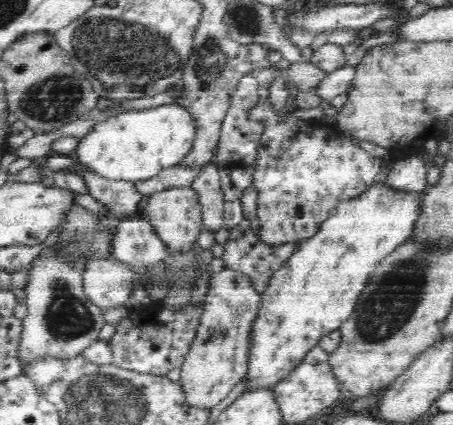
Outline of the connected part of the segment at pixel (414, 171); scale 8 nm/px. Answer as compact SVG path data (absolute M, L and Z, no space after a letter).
M409 156L397 161L388 173L385 186L391 192L419 195L427 186L427 172L420 156Z

